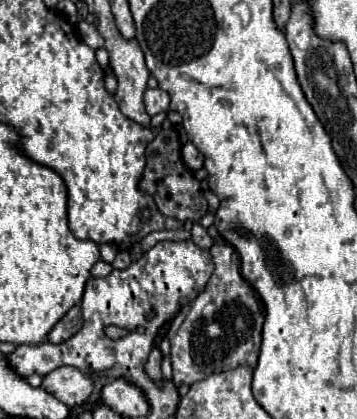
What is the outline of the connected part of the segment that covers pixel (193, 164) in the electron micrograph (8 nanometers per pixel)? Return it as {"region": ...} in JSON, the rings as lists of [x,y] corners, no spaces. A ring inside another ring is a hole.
{"region":[[[187,142],[187,144],[183,146],[183,160],[185,160],[185,164],[187,164],[193,172],[197,172],[197,170],[203,168],[203,156],[201,156],[201,152],[195,148],[195,144],[191,144],[191,142]]]}

